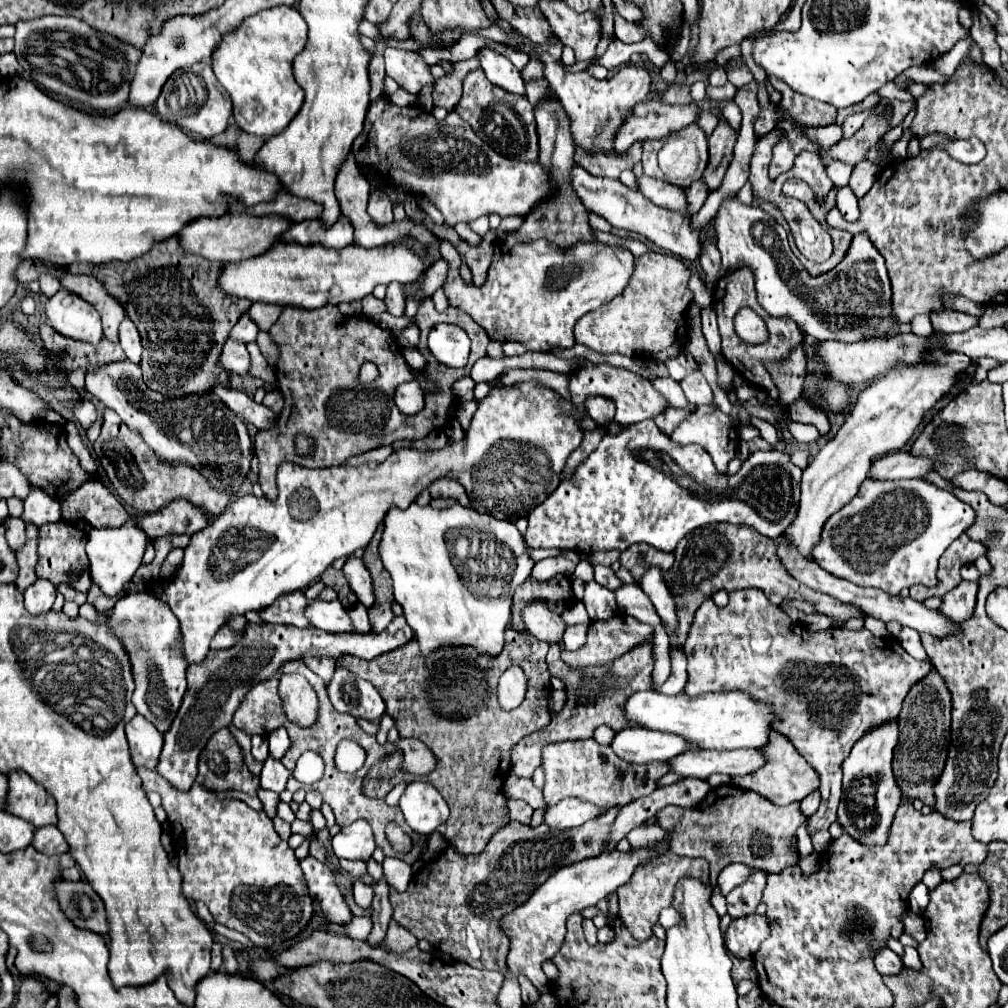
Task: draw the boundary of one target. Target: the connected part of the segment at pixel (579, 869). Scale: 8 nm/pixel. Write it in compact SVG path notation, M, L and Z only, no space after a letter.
M641 847L641 849L631 849L627 853L613 849L613 851L605 851L597 857L589 857L589 859L577 861L573 865L561 867L557 873L553 873L549 877L549 881L545 881L545 885L541 885L529 897L529 901L525 905L517 907L513 913L503 917L501 925L511 939L511 951L507 955L507 967L515 975L519 971L523 971L541 993L547 993L551 989L551 981L543 973L541 963L547 961L547 959L553 959L559 953L563 939L565 939L565 933L567 933L567 929L565 929L567 917L575 911L583 911L587 907L597 905L609 893L623 887L633 877L637 867L641 867L645 861L649 861L657 855L659 855L657 847L651 847L651 849Z

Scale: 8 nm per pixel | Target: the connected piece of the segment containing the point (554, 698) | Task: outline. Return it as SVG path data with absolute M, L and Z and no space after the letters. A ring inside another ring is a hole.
M551 691L549 695L549 709L551 713L559 713L567 703L567 693L565 691Z

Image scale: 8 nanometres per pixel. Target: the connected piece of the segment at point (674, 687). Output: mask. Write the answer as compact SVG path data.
M671 647L671 675L669 679L663 683L661 693L679 693L685 687L687 681L687 657L685 657L685 649L683 647Z

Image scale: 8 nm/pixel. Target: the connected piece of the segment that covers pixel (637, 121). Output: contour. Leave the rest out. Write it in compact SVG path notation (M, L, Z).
M641 101L633 109L629 125L617 133L615 153L625 153L635 141L663 139L677 133L691 123L697 123L701 109L695 103L689 105L665 105L661 101Z

